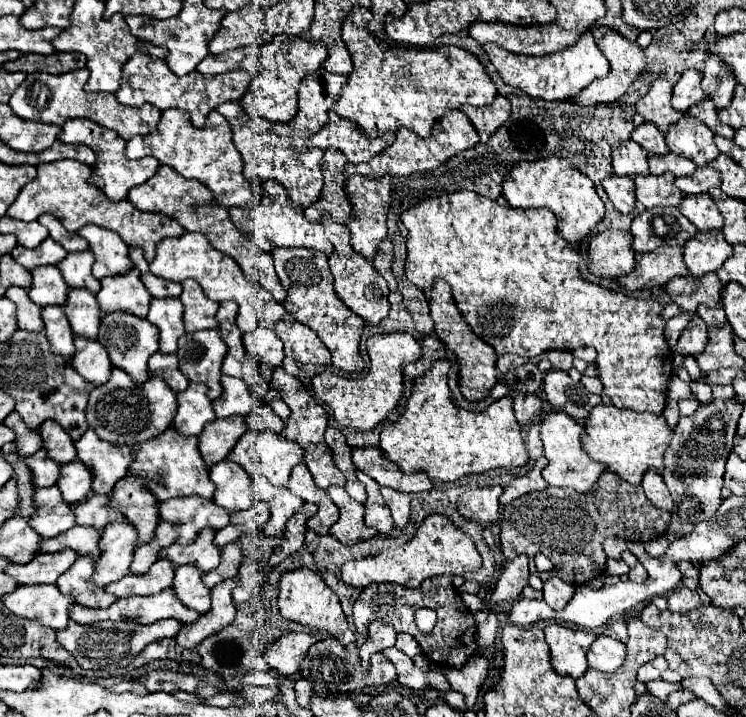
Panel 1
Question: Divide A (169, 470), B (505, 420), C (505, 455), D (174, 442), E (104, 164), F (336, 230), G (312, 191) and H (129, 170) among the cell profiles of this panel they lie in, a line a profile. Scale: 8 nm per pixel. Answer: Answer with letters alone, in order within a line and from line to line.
A D
B C
E H
F
G

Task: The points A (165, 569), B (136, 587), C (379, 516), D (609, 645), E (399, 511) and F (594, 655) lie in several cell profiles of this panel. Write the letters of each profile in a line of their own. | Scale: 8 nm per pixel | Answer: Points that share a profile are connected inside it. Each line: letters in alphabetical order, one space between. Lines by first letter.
A B
C
D F
E

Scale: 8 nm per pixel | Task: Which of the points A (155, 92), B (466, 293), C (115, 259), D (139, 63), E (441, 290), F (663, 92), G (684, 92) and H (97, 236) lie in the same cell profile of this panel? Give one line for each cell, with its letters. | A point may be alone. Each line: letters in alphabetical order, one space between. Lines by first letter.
A D
B
C H
E
F
G

